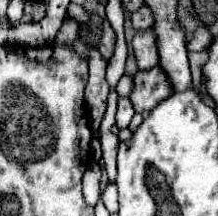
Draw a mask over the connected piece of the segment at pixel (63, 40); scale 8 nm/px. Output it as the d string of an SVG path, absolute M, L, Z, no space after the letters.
M66 18L66 22L62 24L62 28L60 28L58 34L56 34L56 42L62 44L62 46L72 48L74 40L78 38L78 34L80 34L80 24L74 22L72 18Z

